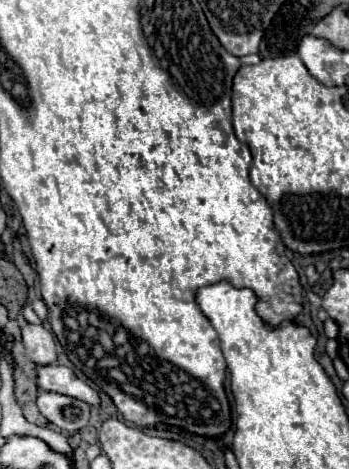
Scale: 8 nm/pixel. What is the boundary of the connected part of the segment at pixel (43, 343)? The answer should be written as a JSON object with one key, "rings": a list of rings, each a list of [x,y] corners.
{"rings":[[[25,325],[21,333],[23,333],[25,353],[35,365],[57,363],[55,335],[49,329],[45,329],[45,325]]]}

